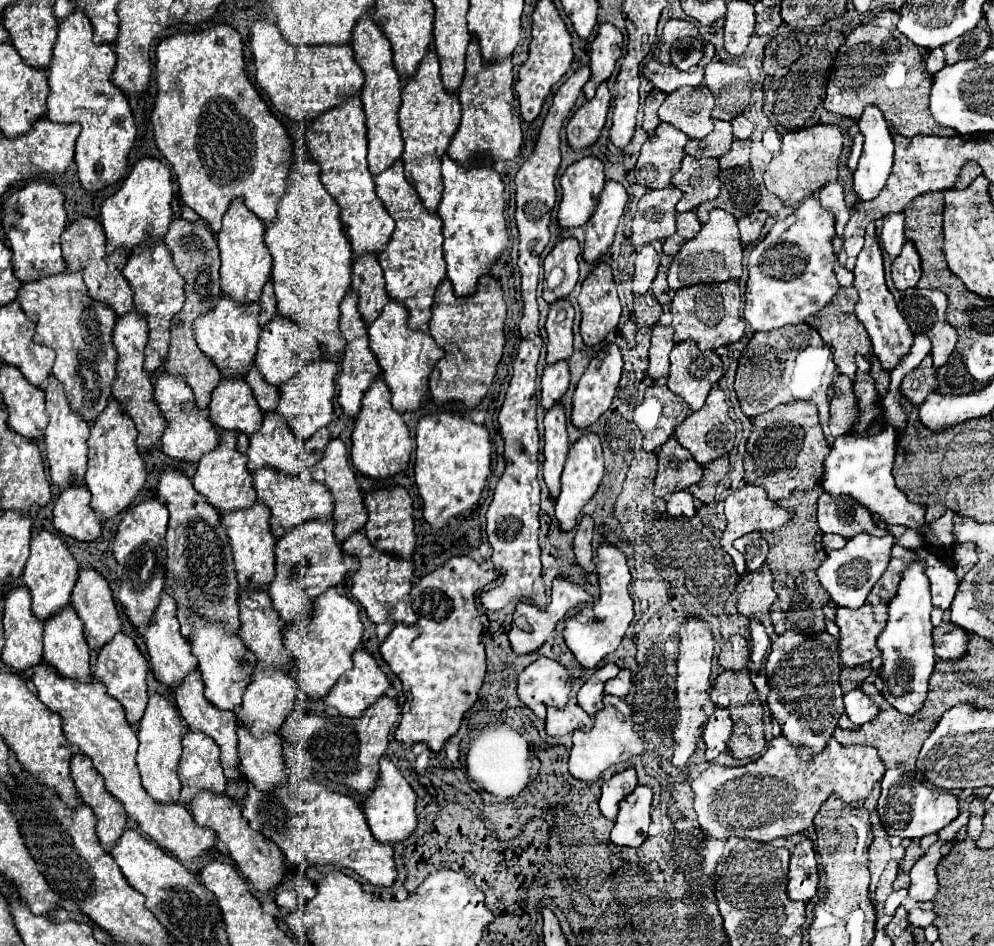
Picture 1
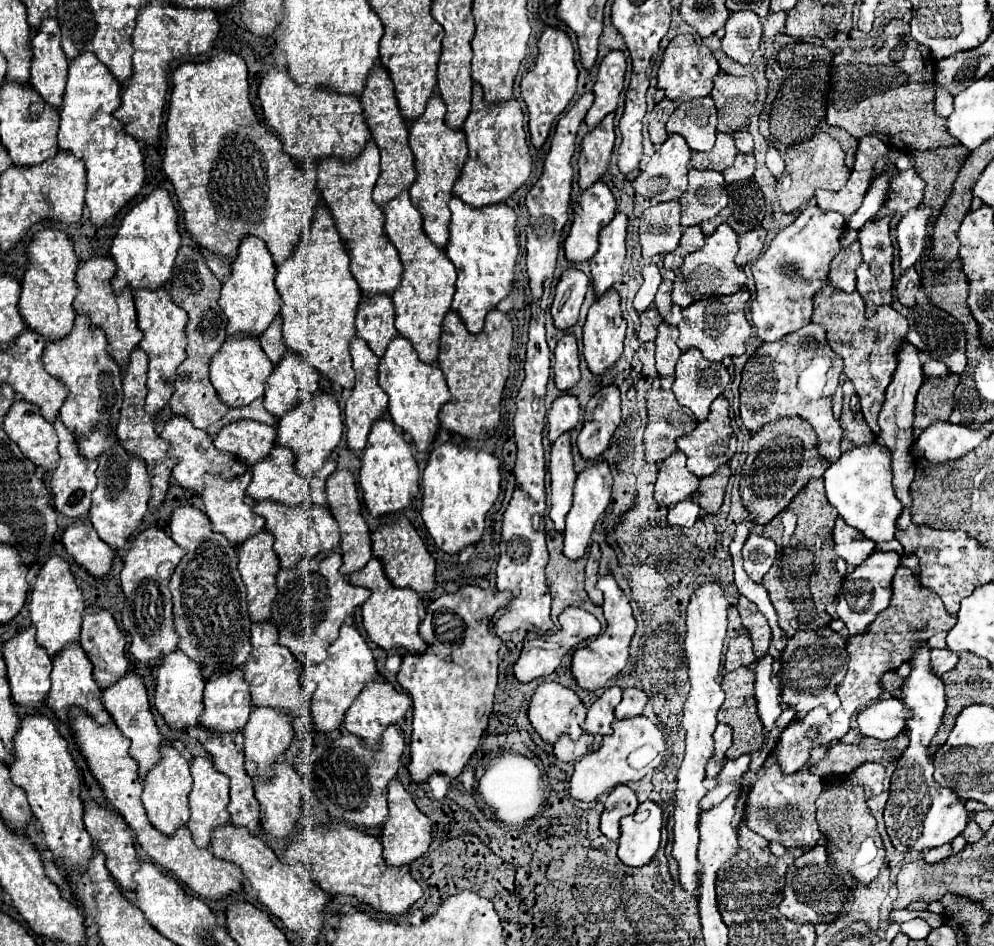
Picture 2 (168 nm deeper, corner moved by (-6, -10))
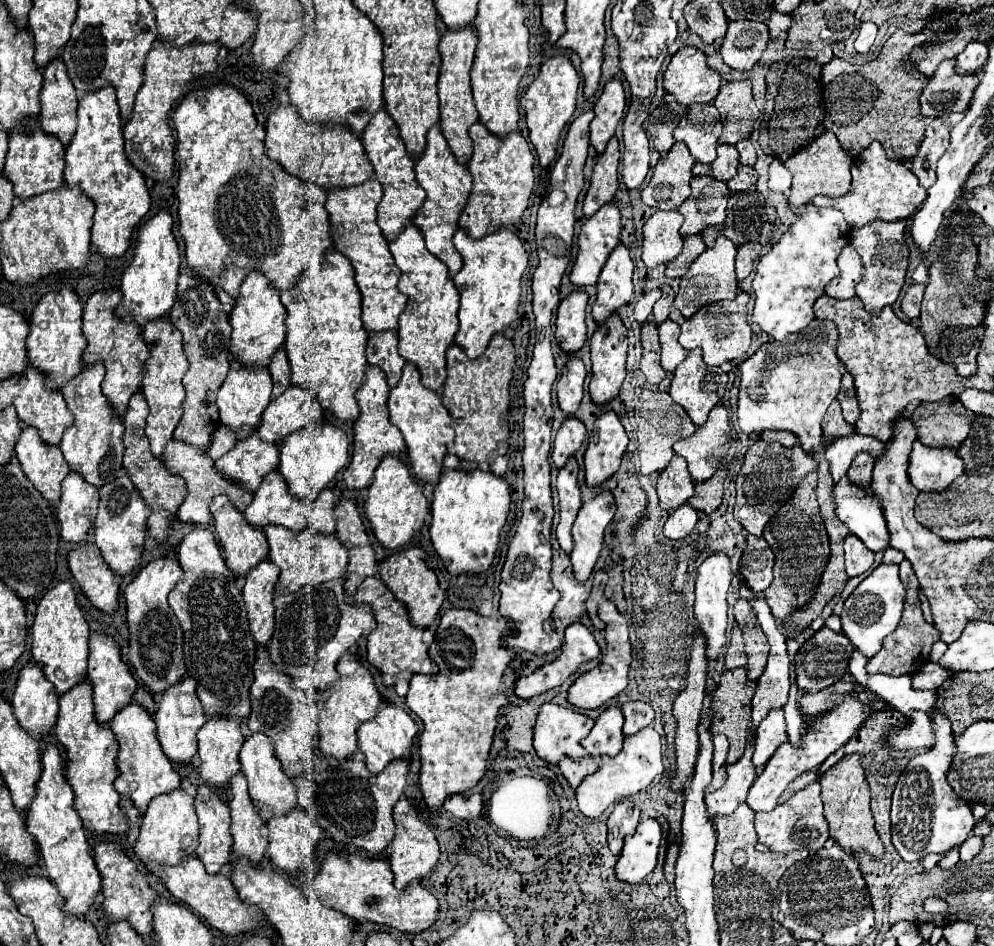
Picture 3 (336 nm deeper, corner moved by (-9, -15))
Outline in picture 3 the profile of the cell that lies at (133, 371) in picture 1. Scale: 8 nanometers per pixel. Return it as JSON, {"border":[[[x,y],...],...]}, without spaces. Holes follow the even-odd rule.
{"border":[[[135,393],[129,401],[127,413],[123,417],[123,425],[125,425],[125,435],[123,435],[123,443],[125,443],[125,453],[123,453],[123,467],[129,475],[129,479],[133,481],[135,489],[139,491],[139,495],[145,499],[145,503],[151,507],[151,515],[147,521],[147,531],[149,537],[153,537],[155,541],[163,543],[167,539],[167,531],[171,527],[171,521],[177,519],[177,511],[185,499],[185,483],[181,477],[175,477],[167,471],[165,463],[155,459],[149,451],[149,443],[145,437],[145,419],[147,419],[149,407],[143,399],[143,393]]]}

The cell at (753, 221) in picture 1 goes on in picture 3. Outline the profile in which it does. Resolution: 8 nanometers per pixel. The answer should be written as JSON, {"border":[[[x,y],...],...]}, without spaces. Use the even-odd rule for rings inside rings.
{"border":[[[745,243],[737,249],[737,279],[749,277],[749,273],[755,267],[755,261],[761,257],[761,245],[759,243]]]}

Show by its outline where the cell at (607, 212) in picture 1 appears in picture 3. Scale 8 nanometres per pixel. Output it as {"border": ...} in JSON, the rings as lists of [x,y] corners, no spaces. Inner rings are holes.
{"border":[[[617,245],[613,255],[607,259],[599,283],[597,283],[597,299],[593,303],[593,319],[597,325],[603,325],[609,315],[613,315],[619,307],[627,305],[633,295],[633,263],[629,257],[629,249]]]}

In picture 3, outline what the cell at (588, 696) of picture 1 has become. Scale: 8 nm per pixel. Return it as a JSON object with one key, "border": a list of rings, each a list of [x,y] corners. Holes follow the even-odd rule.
{"border":[[[609,707],[601,713],[601,717],[595,721],[595,727],[591,733],[583,739],[583,747],[587,755],[601,757],[601,755],[615,755],[621,751],[623,745],[623,715],[619,707]]]}

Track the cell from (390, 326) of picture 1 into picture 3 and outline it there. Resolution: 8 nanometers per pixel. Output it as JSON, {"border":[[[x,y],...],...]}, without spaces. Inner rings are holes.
{"border":[[[407,363],[399,385],[395,389],[391,389],[387,405],[389,405],[391,423],[405,437],[407,455],[409,455],[409,461],[411,461],[415,481],[419,481],[423,485],[427,485],[427,483],[435,485],[441,477],[441,465],[443,465],[443,457],[447,453],[447,445],[455,439],[451,415],[443,407],[439,393],[423,387],[417,367],[413,363]]]}

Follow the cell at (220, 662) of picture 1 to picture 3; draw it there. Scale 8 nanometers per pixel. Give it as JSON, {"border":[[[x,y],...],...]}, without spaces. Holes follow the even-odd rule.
{"border":[[[215,717],[209,719],[199,735],[199,777],[219,789],[231,785],[233,775],[239,773],[239,751],[245,737],[239,731],[239,719]]]}

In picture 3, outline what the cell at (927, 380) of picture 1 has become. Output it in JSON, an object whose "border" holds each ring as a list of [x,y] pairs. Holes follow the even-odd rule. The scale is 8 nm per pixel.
{"border":[[[957,399],[929,405],[935,407],[935,413],[925,413],[925,407],[927,405],[919,405],[911,417],[917,439],[927,447],[959,449],[971,431],[975,413],[967,411]]]}

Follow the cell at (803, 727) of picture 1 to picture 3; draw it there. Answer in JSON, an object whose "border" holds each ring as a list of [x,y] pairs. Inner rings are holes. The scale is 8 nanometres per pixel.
{"border":[[[821,627],[811,639],[807,639],[795,655],[795,673],[799,691],[821,691],[831,687],[831,683],[839,681],[847,673],[847,665],[853,653],[851,641],[843,633],[835,633],[829,627]]]}

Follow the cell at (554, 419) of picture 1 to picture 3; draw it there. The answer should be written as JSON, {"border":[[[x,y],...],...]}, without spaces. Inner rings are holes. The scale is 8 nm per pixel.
{"border":[[[569,459],[567,465],[557,475],[557,493],[559,493],[559,515],[561,521],[557,525],[557,541],[561,549],[569,555],[573,551],[571,527],[581,509],[581,491],[577,485],[579,465],[575,459]]]}

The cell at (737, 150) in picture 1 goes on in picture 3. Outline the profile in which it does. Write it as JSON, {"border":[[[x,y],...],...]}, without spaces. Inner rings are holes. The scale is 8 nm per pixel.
{"border":[[[739,165],[737,175],[727,183],[727,187],[737,193],[737,191],[749,191],[757,183],[757,171],[747,165]]]}

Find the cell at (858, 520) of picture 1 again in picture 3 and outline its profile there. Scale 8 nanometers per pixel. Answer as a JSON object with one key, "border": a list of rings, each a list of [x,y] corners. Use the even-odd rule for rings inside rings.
{"border":[[[849,535],[845,539],[845,569],[849,577],[857,577],[863,575],[871,569],[875,559],[873,551],[867,551],[867,547],[863,547],[861,539],[857,539],[855,535]]]}

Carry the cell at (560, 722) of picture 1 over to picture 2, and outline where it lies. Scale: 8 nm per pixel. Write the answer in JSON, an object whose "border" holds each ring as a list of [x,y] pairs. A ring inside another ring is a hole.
{"border":[[[582,732],[582,736],[578,740],[570,740],[568,734],[562,734],[558,738],[558,742],[554,744],[554,754],[562,762],[578,762],[584,754],[594,750],[594,748],[590,748],[594,742],[596,742],[596,736],[592,736],[588,732]]]}

